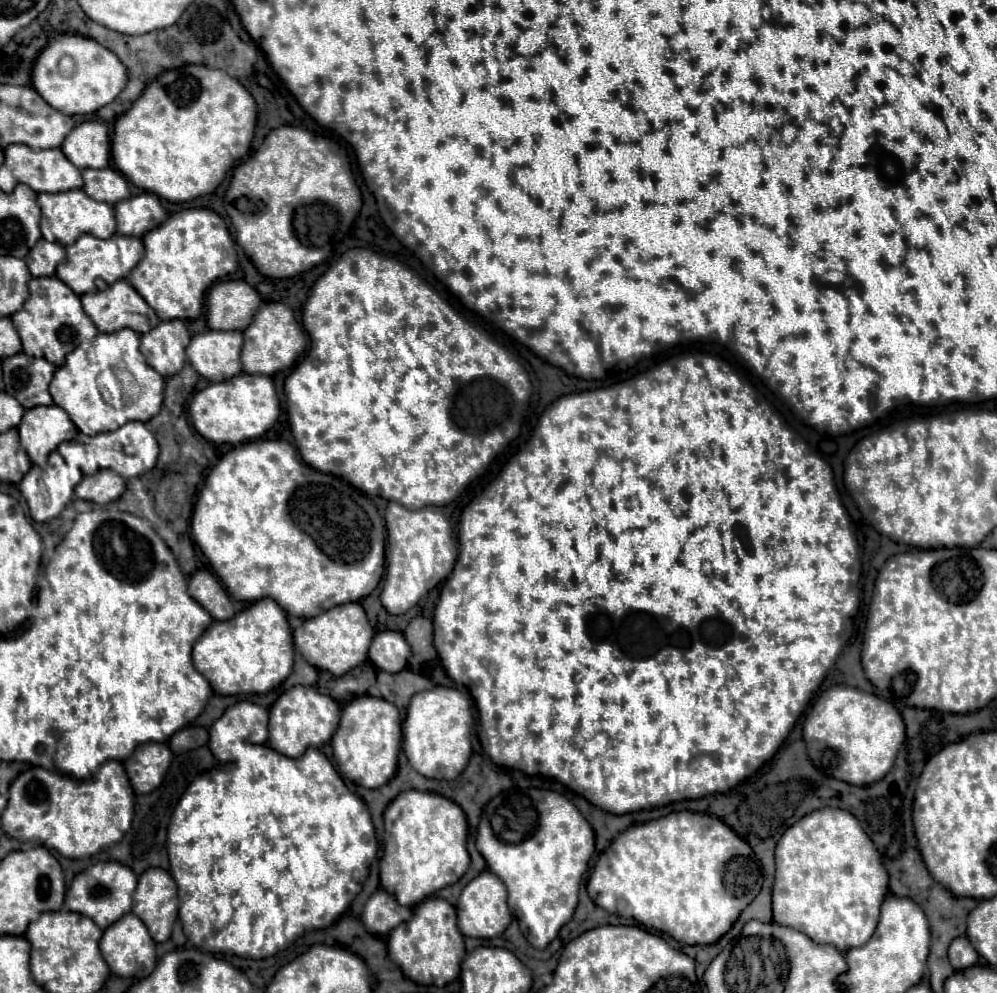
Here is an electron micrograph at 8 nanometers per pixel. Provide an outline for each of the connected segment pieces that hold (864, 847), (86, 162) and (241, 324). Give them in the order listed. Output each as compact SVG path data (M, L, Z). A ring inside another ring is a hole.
M814 810L790 826L776 844L776 880L772 888L774 922L800 930L818 944L832 944L840 952L866 944L876 930L880 904L886 894L888 874L880 862L878 850L858 820L846 810Z
M90 120L74 126L62 144L62 152L76 168L102 168L110 160L108 128L100 120Z
M226 280L210 288L206 318L212 330L244 330L260 308L260 294L244 280Z

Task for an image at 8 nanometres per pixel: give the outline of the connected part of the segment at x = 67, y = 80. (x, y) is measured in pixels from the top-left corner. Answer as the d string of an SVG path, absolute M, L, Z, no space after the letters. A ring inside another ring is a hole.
M56 34L50 38L50 42L42 48L42 54L38 54L32 70L32 86L62 114L92 114L98 108L110 104L126 86L128 74L126 66L120 62L120 58L106 50L106 46L94 42L94 38L82 38L82 34ZM70 56L74 60L72 72L60 72L58 62Z

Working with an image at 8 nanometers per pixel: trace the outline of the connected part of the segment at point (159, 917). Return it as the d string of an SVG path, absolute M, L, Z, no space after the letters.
M162 868L144 870L134 890L132 912L142 918L156 942L170 938L172 924L178 916L176 882Z

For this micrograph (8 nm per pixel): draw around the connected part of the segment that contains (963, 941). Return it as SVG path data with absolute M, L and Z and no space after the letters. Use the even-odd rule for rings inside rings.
M958 936L952 940L950 950L948 950L948 958L954 970L964 970L968 966L978 964L978 952L970 946L966 936Z

